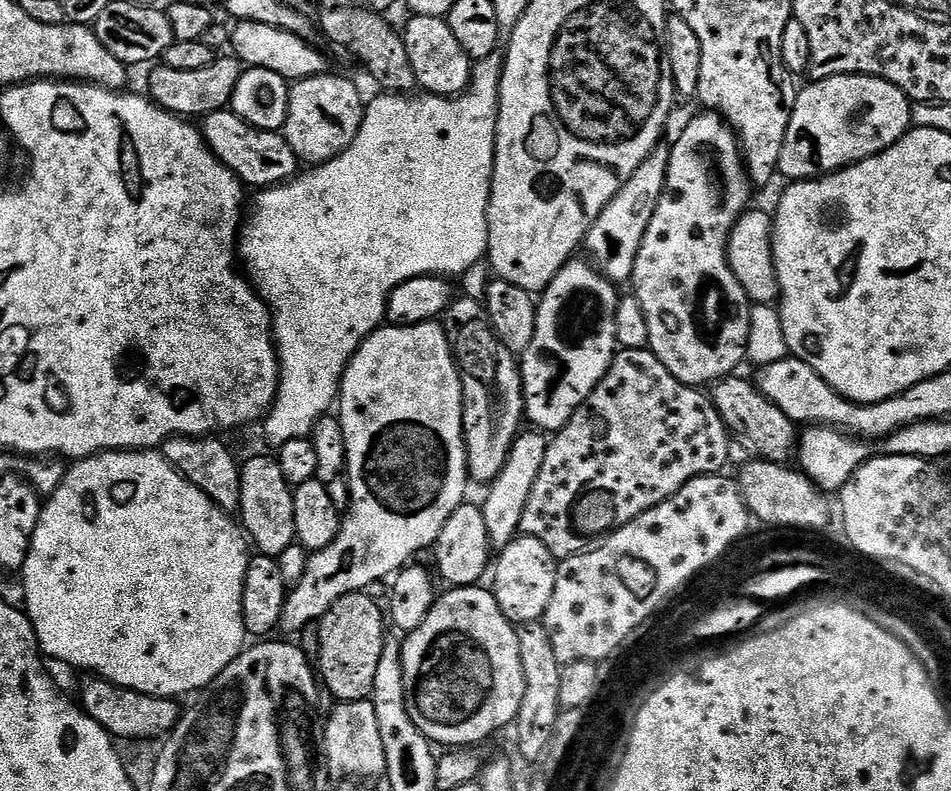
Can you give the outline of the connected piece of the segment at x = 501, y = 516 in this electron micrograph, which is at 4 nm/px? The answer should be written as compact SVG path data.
M524 430L510 446L510 454L498 478L487 485L482 501L486 534L490 538L493 549L505 548L520 532L522 510L526 510L526 502L530 499L530 489L538 479L538 470L542 470L542 462L546 458L549 437L539 430Z

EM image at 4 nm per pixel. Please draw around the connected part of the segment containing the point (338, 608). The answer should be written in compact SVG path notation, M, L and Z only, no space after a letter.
M367 591L351 592L342 598L338 598L338 602L334 602L334 606L330 606L330 610L318 622L320 628L320 668L318 664L318 676L328 687L328 692L340 702L349 700L367 700L371 697L374 690L374 674L378 671L378 662L382 659L382 646L386 639L384 633L384 624L386 628L386 612L383 607L376 605L376 600Z

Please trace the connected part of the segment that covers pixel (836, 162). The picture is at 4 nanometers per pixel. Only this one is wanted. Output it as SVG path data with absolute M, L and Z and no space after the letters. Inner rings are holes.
M831 76L825 80L818 80L807 85L809 88L801 87L796 94L796 105L790 118L790 126L786 126L786 138L782 138L782 154L780 155L779 175L789 176L789 181L814 180L817 176L822 176L830 172L837 172L839 168L848 168L851 164L862 162L898 142L913 127L912 122L912 105L913 101L909 100L906 93L898 90L890 82L880 80L877 76Z

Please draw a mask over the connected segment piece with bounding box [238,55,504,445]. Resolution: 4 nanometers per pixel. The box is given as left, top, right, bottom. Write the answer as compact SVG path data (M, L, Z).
M499 55L475 61L472 83L469 84L468 91L454 97L431 94L376 94L380 96L367 101L358 138L354 138L354 142L350 142L350 146L346 146L342 154L325 164L317 164L304 170L308 172L301 171L285 183L275 184L272 188L255 193L256 205L253 206L252 213L251 208L247 213L246 223L238 237L238 256L252 287L260 293L260 297L271 311L276 359L280 362L280 385L276 391L276 400L262 420L266 439L276 440L277 445L282 445L294 442L294 438L307 440L311 437L316 423L329 415L331 408L328 407L337 403L340 379L348 369L352 355L359 350L362 342L366 342L368 336L374 335L377 328L385 323L390 294L395 288L402 286L402 282L410 278L437 274L444 278L460 276L463 272L470 271L479 260L483 261L487 257L488 199L492 193L492 171L496 161L496 123L500 109L500 79L503 69L504 61Z

